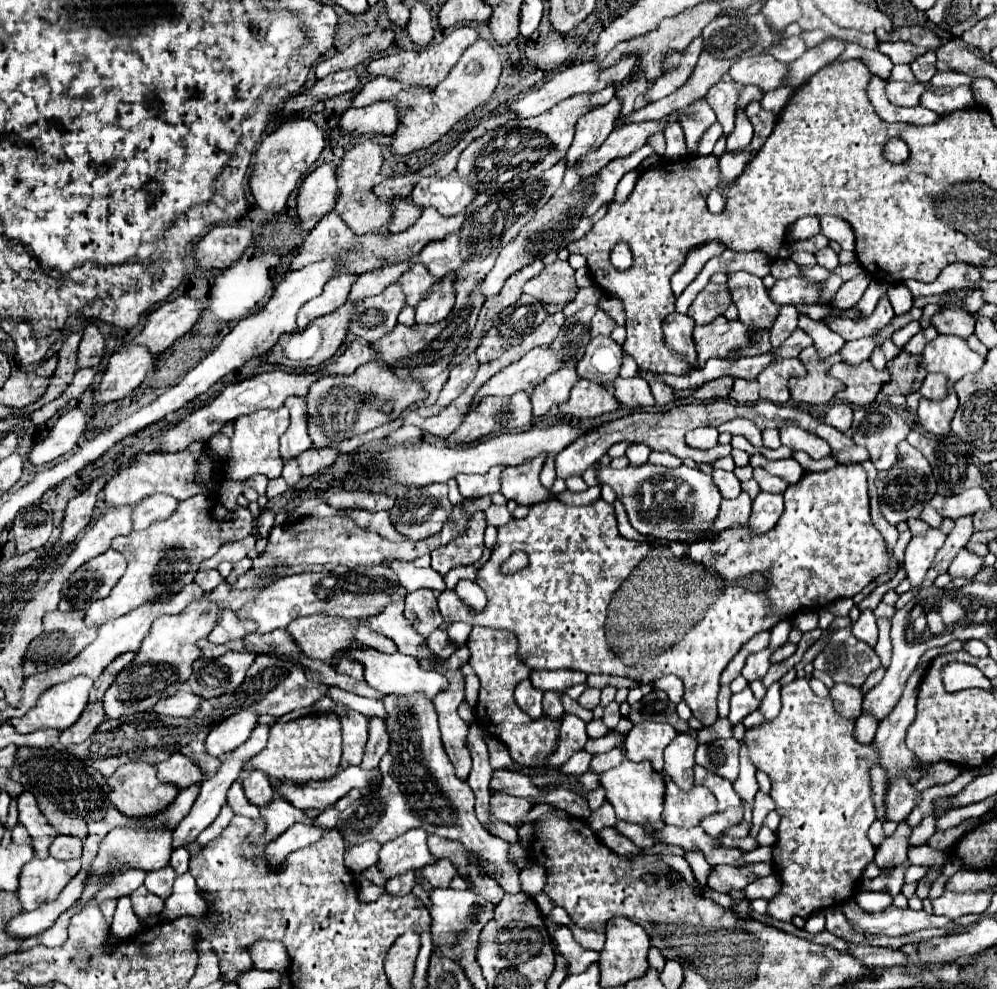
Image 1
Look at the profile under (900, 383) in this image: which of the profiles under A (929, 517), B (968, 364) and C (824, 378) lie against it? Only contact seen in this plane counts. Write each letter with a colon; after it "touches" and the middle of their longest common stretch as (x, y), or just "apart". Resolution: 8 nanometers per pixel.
A: apart
B: touches (921, 365)
C: apart

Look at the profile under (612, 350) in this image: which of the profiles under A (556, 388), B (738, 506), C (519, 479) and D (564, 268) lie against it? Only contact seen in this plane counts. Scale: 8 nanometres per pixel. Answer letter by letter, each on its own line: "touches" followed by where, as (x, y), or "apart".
A: touches (576, 371)
B: apart
C: apart
D: apart

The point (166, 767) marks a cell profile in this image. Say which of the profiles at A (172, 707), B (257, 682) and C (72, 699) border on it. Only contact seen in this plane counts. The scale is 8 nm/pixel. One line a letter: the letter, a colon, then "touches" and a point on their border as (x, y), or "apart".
A: apart
B: touches (167, 758)
C: apart

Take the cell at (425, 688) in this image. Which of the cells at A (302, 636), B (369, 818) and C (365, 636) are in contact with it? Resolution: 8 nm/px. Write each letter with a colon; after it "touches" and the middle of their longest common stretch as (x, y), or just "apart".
A: touches (344, 647)
B: touches (410, 695)
C: touches (374, 649)

